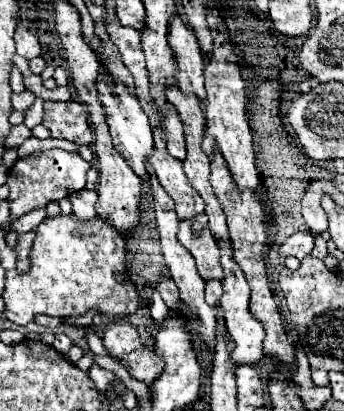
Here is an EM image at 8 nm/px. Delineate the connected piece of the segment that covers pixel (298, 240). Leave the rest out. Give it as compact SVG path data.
M303 231L297 235L291 235L283 245L281 245L281 255L293 255L297 259L307 257L313 251L315 245L315 235L311 231Z

